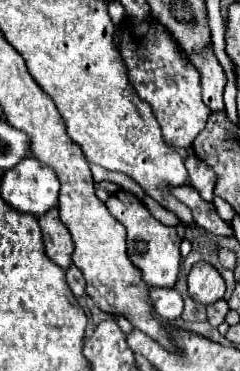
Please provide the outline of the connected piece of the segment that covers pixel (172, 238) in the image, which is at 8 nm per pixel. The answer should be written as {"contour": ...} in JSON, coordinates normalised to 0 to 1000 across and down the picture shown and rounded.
{"contour":[[[496,512],[488,523],[463,523],[438,544],[463,582],[504,598],[529,620],[529,668],[538,668],[538,701],[588,728],[588,749],[613,771],[638,776],[721,776],[738,760],[738,739],[754,722],[754,642],[721,609],[688,609],[663,593],[646,593],[588,539],[571,539],[554,523]]]}

